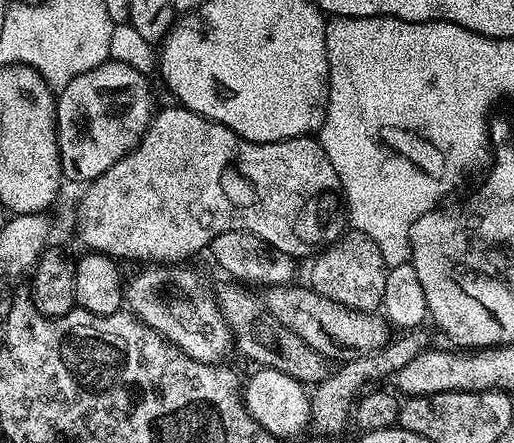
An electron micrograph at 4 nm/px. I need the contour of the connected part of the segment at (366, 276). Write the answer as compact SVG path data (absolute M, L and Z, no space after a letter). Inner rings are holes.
M344 232L330 248L318 254L310 265L310 288L316 289L321 295L362 313L376 312L382 306L389 266L385 263L377 243L373 243L373 239L369 239L362 232Z

